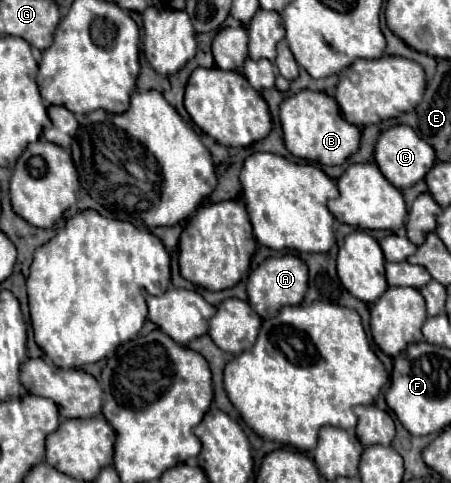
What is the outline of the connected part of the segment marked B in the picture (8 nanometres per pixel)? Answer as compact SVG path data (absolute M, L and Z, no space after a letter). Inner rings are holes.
M301 90L285 98L281 102L281 126L285 146L293 156L325 166L343 164L353 152L357 152L361 140L361 130L343 118L337 100L325 92Z

